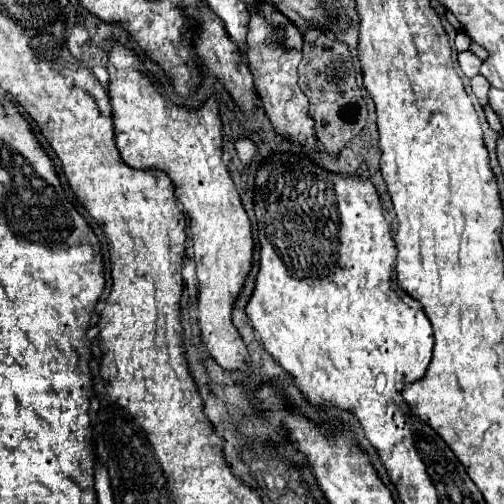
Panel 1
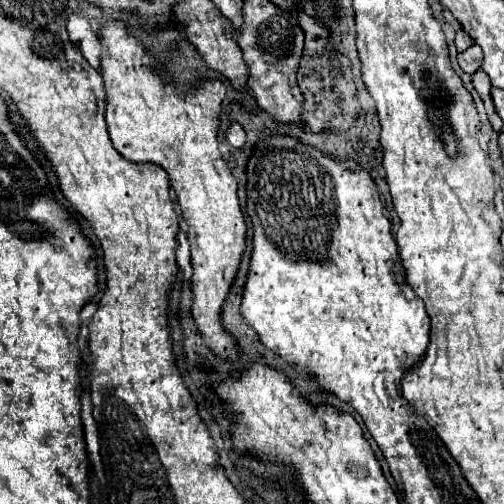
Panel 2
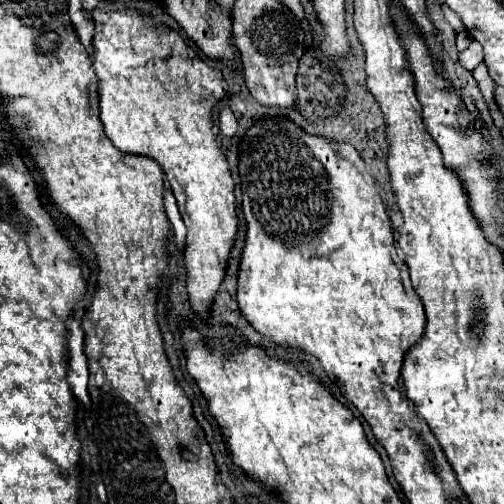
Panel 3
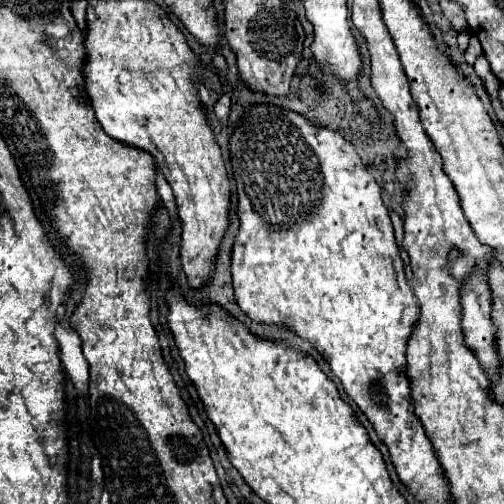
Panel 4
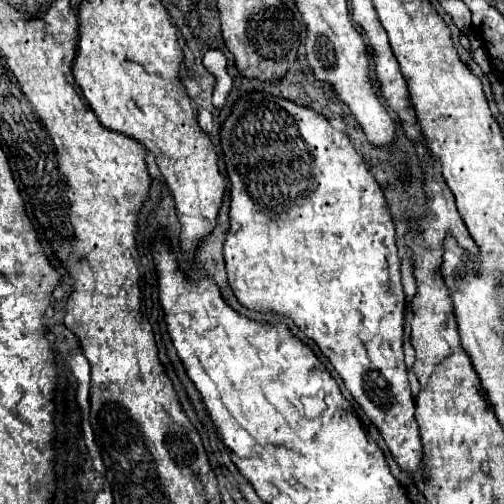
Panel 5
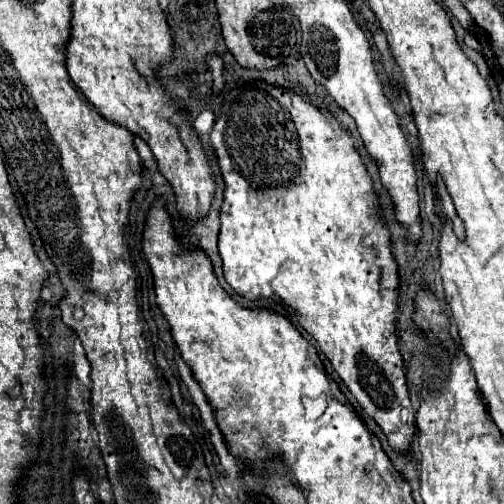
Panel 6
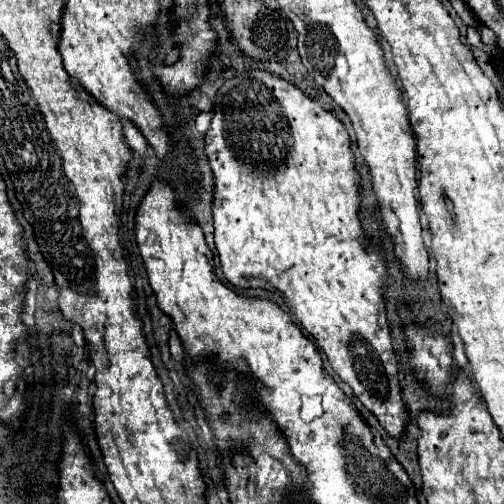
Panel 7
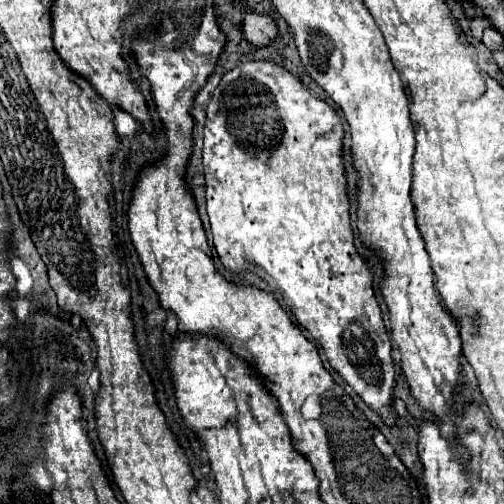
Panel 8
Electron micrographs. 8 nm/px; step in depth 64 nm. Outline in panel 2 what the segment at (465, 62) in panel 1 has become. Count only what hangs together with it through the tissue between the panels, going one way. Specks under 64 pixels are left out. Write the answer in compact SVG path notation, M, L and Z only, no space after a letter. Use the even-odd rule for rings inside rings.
M472 44L468 50L458 54L458 64L466 74L474 74L482 66L482 58L484 58L482 48L478 44Z

